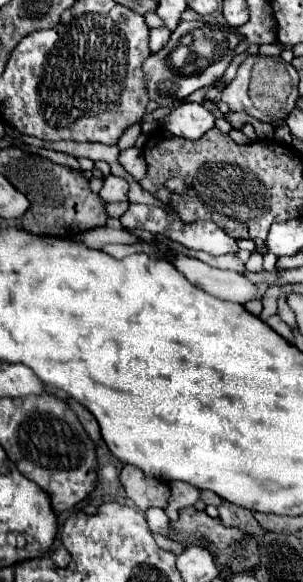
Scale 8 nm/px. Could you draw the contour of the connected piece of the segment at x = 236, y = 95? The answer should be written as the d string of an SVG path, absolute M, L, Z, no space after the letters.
M257 57L245 59L239 67L237 67L237 75L231 83L227 83L227 87L221 93L221 99L231 107L231 111L247 111L249 115L253 115L253 103L249 103L249 71L253 67L253 63L257 61Z

